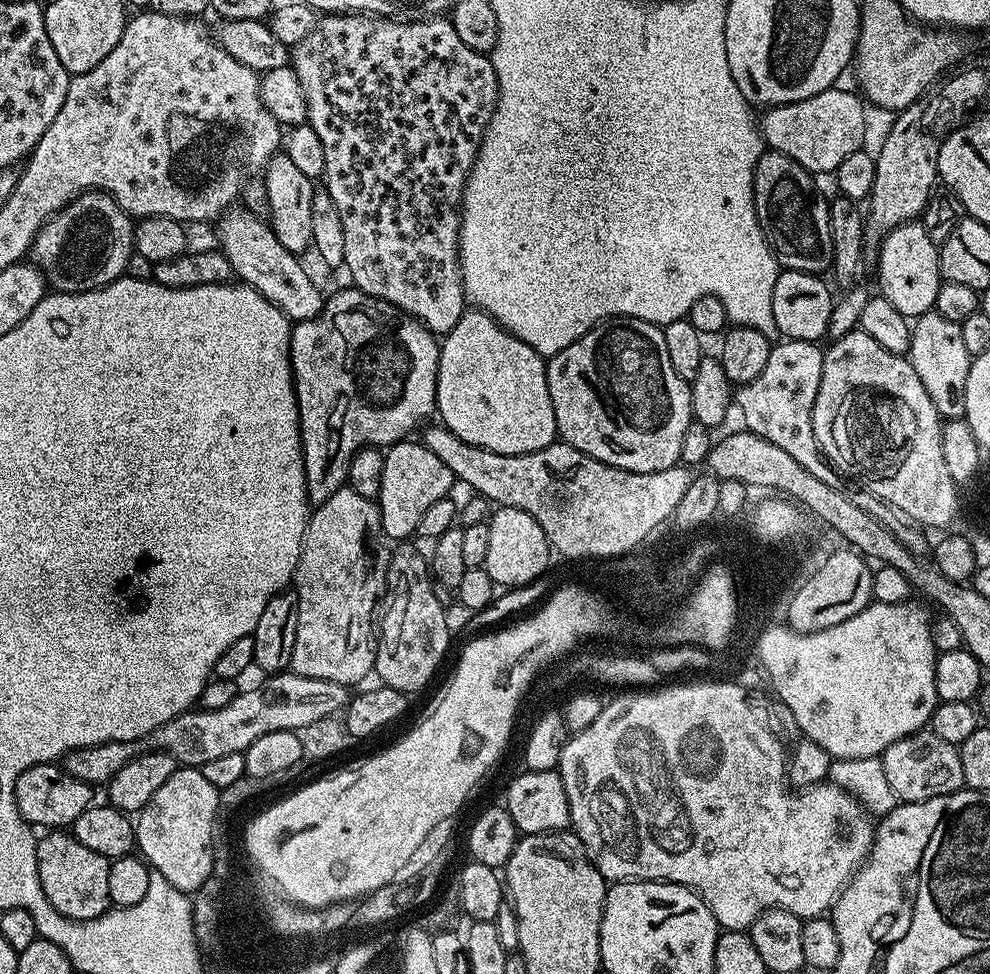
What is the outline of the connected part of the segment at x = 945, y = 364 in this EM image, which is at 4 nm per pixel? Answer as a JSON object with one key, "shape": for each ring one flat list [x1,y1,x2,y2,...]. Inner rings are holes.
{"shape":[[935,310,915,317,912,324,912,341,906,356,912,361,914,374,918,374,922,386,926,386,926,394,930,394,930,402,934,402,941,417,963,417,966,374,970,374,974,358,966,350,959,324,950,322,950,318,942,318,942,314,938,314]]}

